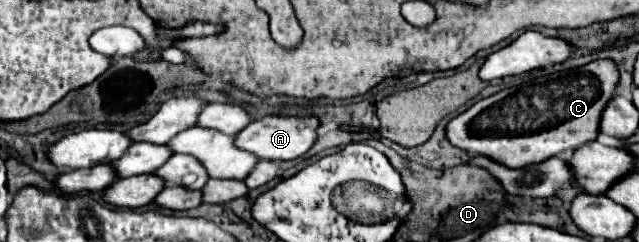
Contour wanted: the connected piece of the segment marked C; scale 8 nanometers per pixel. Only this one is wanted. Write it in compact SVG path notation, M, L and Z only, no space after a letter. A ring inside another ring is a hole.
M597 60L577 70L559 72L551 80L547 76L519 88L505 88L455 116L447 124L447 140L465 152L483 154L507 168L543 162L597 138L601 112L613 98L617 82L619 72L615 64L611 60ZM545 84L555 86L549 90Z

